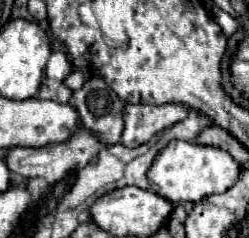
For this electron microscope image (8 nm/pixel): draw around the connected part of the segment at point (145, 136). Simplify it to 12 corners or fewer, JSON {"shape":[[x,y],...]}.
{"shape":[[129,104],[121,144],[149,142],[185,120],[185,104]]}

